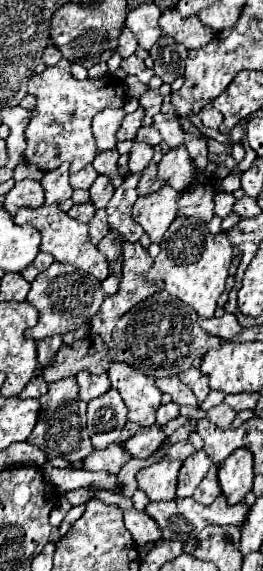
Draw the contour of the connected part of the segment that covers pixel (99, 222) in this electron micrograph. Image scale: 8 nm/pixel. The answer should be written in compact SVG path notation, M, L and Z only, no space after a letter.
M98 209L96 211L96 217L90 221L88 227L90 227L92 245L98 245L108 235L108 217L106 217L106 211L104 209Z

